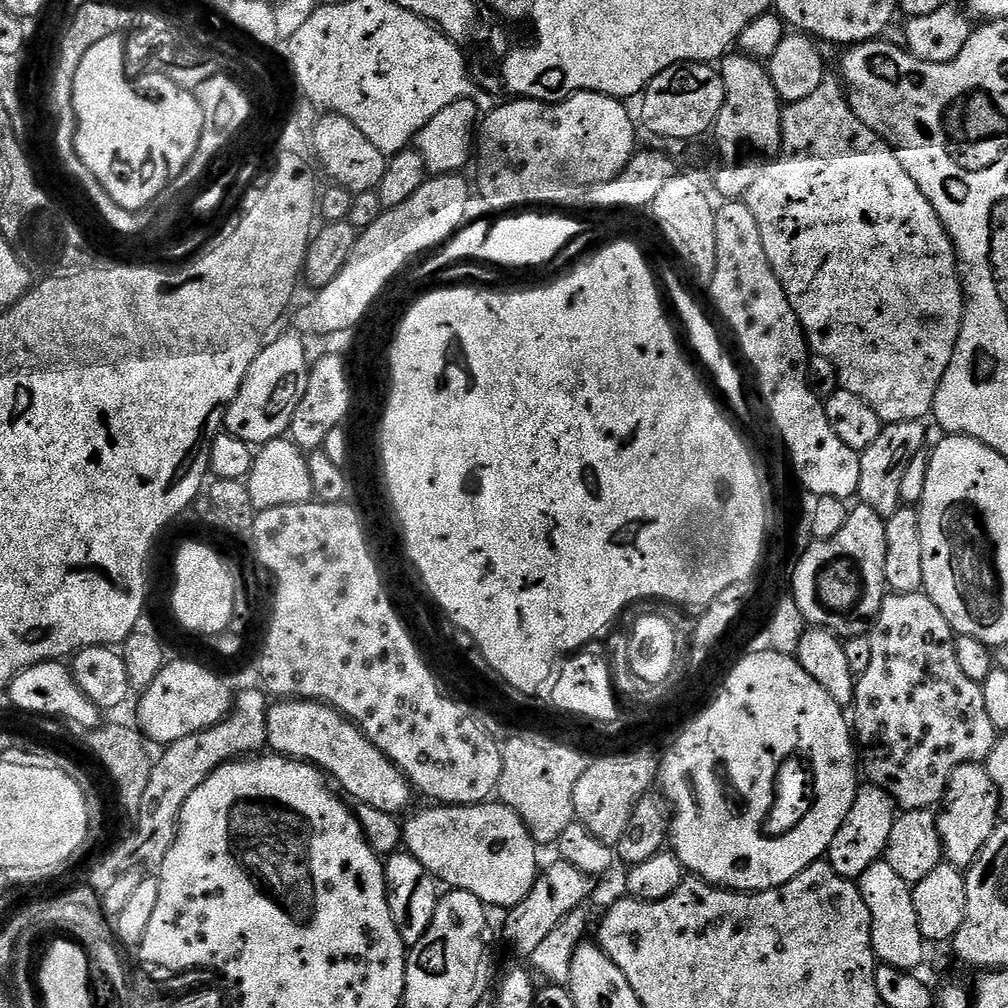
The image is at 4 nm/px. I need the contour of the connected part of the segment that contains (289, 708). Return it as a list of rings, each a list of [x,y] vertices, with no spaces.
[[[280,700],[273,703],[266,718],[266,734],[267,747],[275,755],[307,760],[316,765],[335,783],[337,780],[344,787],[343,795],[353,796],[357,805],[382,810],[395,817],[413,807],[414,789],[398,766],[394,766],[394,762],[390,762],[390,758],[386,758],[370,738],[366,738],[357,724],[329,704],[321,704],[318,700]]]

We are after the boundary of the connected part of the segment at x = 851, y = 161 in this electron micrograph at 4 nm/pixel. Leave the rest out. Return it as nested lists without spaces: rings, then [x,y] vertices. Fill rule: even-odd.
[[[825,78],[822,82],[822,86],[818,86],[818,90],[814,90],[814,94],[810,94],[810,98],[802,98],[798,102],[788,104],[787,107],[783,109],[779,153],[775,159],[765,164],[764,169],[756,175],[748,191],[746,202],[750,206],[750,211],[754,213],[754,219],[758,222],[758,234],[762,234],[762,247],[766,250],[766,258],[770,262],[770,266],[774,270],[778,282],[782,282],[782,290],[786,290],[786,298],[790,298],[790,306],[794,306],[794,314],[798,314],[800,325],[804,327],[804,338],[808,342],[809,349],[817,356],[830,358],[830,362],[834,362],[834,366],[838,370],[840,387],[850,390],[850,394],[858,394],[858,398],[870,402],[870,406],[874,406],[874,414],[878,414],[878,418],[883,420],[885,424],[910,422],[911,420],[923,421],[925,419],[924,415],[927,417],[929,413],[931,413],[934,394],[942,382],[942,374],[946,374],[946,366],[950,366],[950,362],[954,358],[954,346],[958,342],[958,334],[962,330],[962,318],[964,317],[964,285],[960,278],[956,250],[952,247],[952,239],[948,237],[948,231],[945,230],[944,223],[934,210],[934,206],[930,204],[926,198],[926,194],[922,194],[918,182],[914,182],[914,178],[910,178],[910,174],[906,174],[902,162],[898,162],[895,150],[893,150],[879,134],[874,130],[870,130],[870,126],[866,126],[860,121],[858,114],[854,114],[854,110],[848,105],[845,89],[841,87],[837,81],[836,84],[832,81],[832,78]]]

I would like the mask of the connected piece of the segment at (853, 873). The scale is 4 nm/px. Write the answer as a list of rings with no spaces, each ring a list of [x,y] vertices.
[[[865,783],[857,787],[854,806],[850,806],[850,814],[846,814],[846,822],[842,822],[842,830],[834,834],[834,842],[828,847],[827,861],[839,876],[859,881],[866,870],[876,860],[883,857],[886,850],[886,838],[890,838],[890,829],[894,827],[898,809],[891,798],[876,784]]]

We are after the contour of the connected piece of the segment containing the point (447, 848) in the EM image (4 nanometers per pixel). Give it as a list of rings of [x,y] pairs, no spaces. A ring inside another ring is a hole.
[[[499,802],[428,807],[403,821],[402,844],[441,885],[474,894],[492,910],[518,906],[530,894],[538,875],[538,845],[514,810]]]

